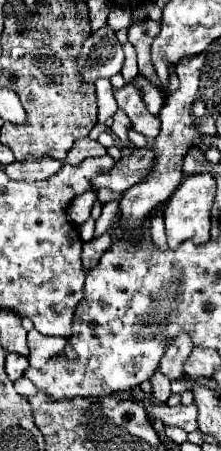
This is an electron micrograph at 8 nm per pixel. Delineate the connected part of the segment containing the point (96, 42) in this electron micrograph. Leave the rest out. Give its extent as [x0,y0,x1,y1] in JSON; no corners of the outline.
[77,27,123,81]

